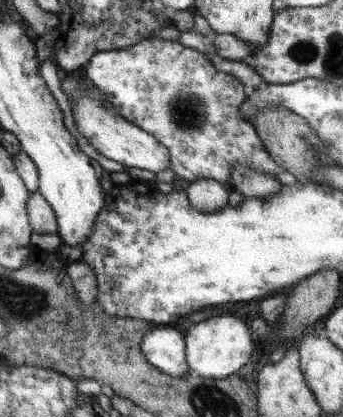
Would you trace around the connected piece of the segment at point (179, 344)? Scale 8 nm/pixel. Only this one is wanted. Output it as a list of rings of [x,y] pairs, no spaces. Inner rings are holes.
[[[153,325],[144,336],[143,343],[140,345],[145,357],[151,365],[154,365],[159,371],[173,378],[183,378],[187,372],[191,371],[186,362],[184,333],[177,331],[175,325]]]

